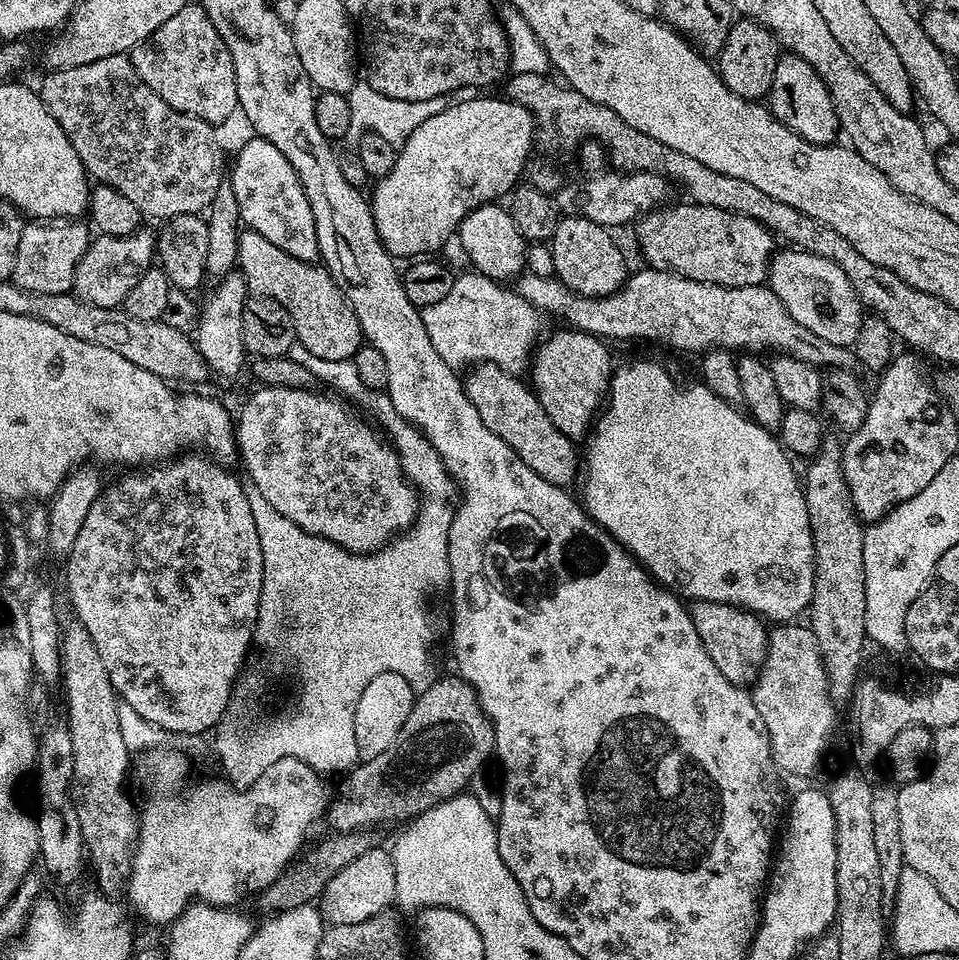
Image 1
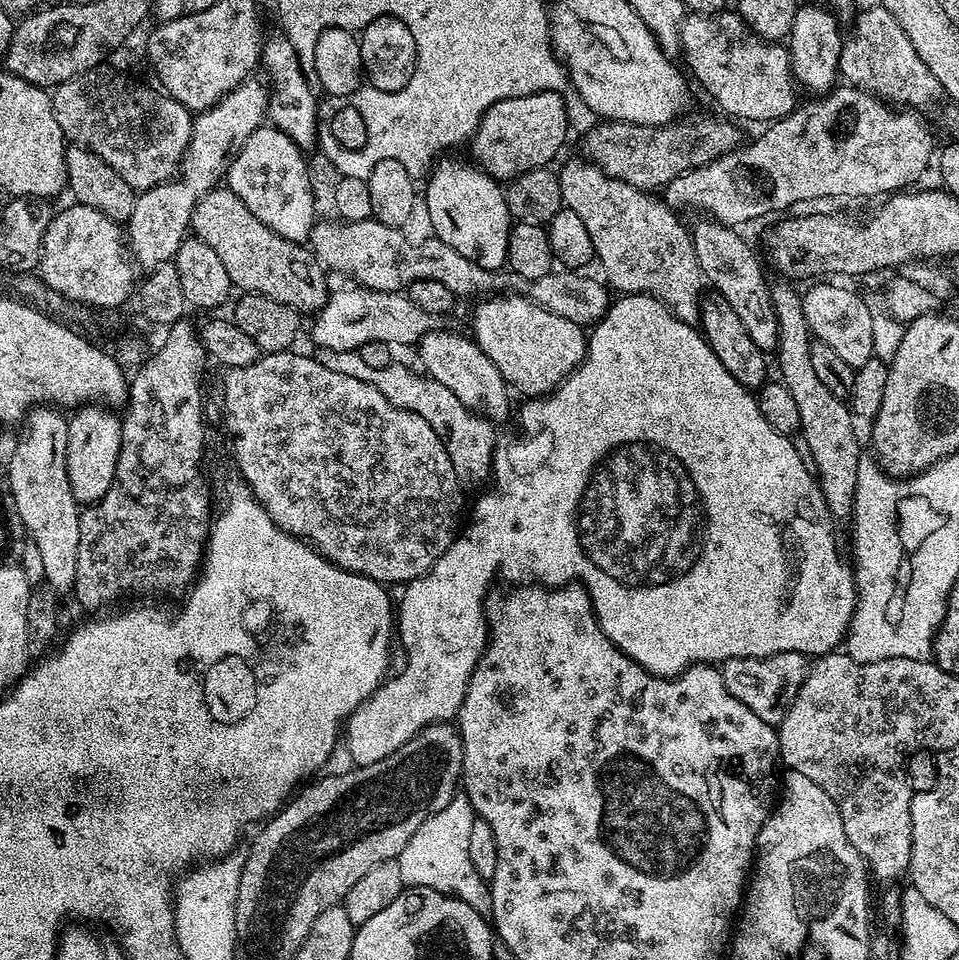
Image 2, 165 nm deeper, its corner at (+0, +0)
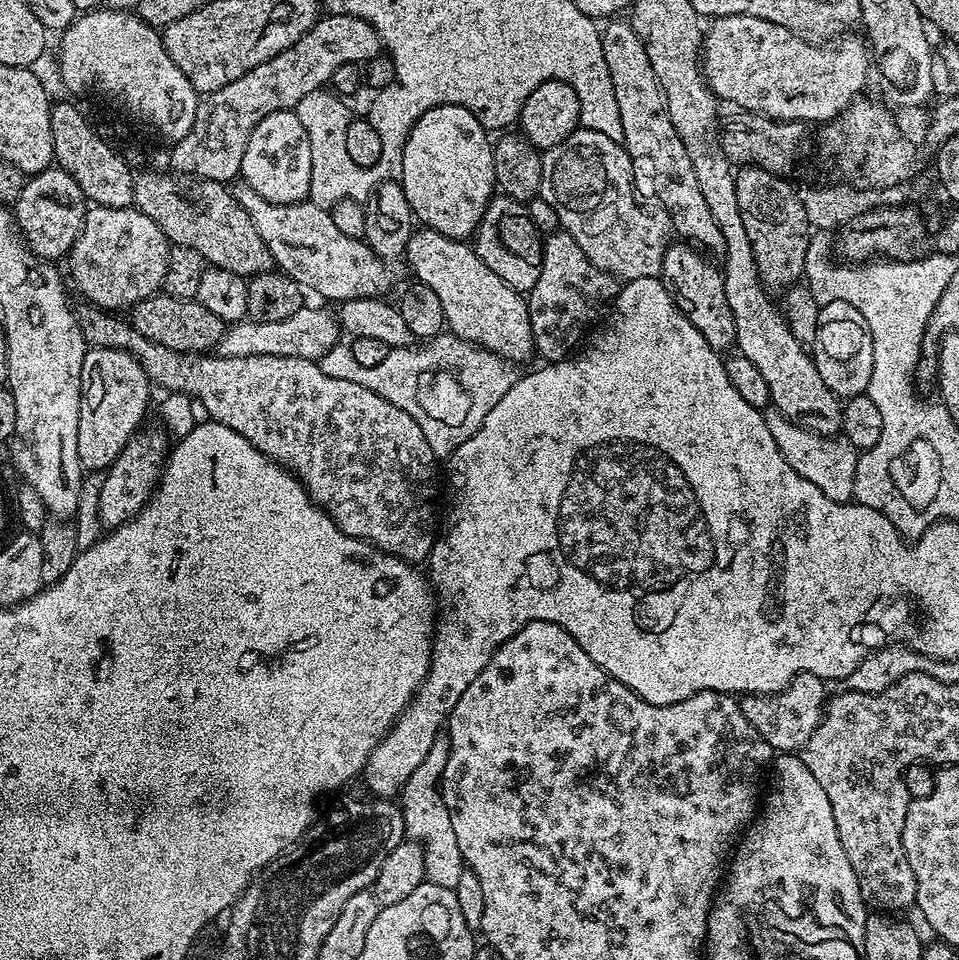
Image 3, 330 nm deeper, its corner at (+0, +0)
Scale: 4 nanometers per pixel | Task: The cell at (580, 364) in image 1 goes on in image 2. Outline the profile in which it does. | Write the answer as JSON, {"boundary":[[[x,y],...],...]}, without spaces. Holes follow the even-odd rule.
{"boundary":[[[492,294],[477,304],[480,305],[472,312],[470,335],[482,350],[482,354],[486,354],[486,358],[490,358],[494,366],[498,366],[504,383],[509,389],[516,391],[517,388],[522,394],[521,397],[535,398],[548,395],[584,361],[586,332],[581,325],[570,322],[570,318],[562,318],[538,306],[527,296],[515,294]]]}

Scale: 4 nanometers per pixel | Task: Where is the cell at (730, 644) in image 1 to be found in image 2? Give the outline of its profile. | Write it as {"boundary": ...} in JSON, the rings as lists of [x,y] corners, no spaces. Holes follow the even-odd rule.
{"boundary":[[[783,652],[766,658],[730,658],[723,661],[722,671],[726,690],[730,690],[730,694],[742,702],[742,706],[754,710],[762,722],[779,726],[786,718],[788,707],[800,692],[809,667],[809,657],[800,652]]]}

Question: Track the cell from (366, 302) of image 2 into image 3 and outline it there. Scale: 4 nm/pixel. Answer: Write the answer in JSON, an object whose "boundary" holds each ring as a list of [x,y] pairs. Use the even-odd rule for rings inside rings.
{"boundary":[[[305,306],[298,314],[282,318],[282,322],[258,322],[245,319],[236,322],[225,331],[218,345],[222,356],[281,356],[282,358],[306,358],[319,361],[326,350],[330,350],[341,339],[342,329],[337,317],[324,308]]]}

